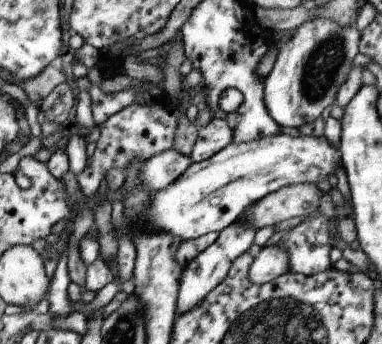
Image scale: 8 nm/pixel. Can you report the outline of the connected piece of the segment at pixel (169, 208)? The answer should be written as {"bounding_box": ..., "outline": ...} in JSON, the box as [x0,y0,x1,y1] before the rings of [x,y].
{"bounding_box":[123,133,340,242],"outline":[[[279,133],[270,137],[261,137],[248,143],[229,143],[218,153],[198,163],[191,163],[183,174],[179,175],[167,188],[158,190],[146,203],[146,208],[139,213],[138,222],[131,224],[132,219],[127,219],[123,214],[123,228],[132,241],[132,234],[144,230],[169,233],[170,237],[180,238],[181,242],[193,240],[201,235],[214,232],[219,233],[228,227],[250,204],[261,200],[265,195],[275,192],[281,187],[299,183],[323,182],[329,174],[334,174],[335,168],[340,166],[338,149],[333,148],[323,136],[307,135],[297,138]]]}

